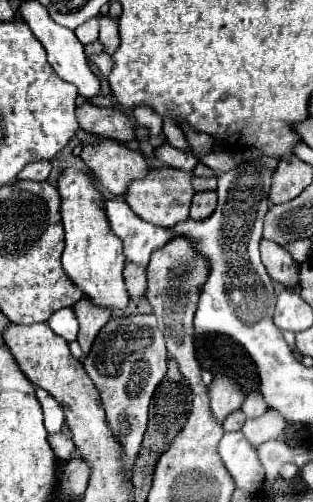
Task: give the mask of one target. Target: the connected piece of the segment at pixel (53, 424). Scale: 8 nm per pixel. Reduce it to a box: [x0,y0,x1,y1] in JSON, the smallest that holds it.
[36,387,64,433]

